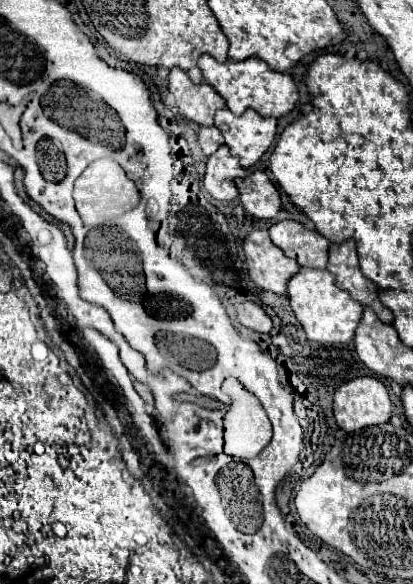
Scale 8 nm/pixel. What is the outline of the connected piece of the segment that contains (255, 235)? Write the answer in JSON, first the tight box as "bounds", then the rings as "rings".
{"bounds":[243,229,299,295],"rings":[[[253,229],[243,239],[243,251],[247,273],[253,283],[261,289],[285,295],[285,285],[289,277],[299,271],[299,265],[295,259],[289,259],[277,245],[271,243],[267,229]]]}

